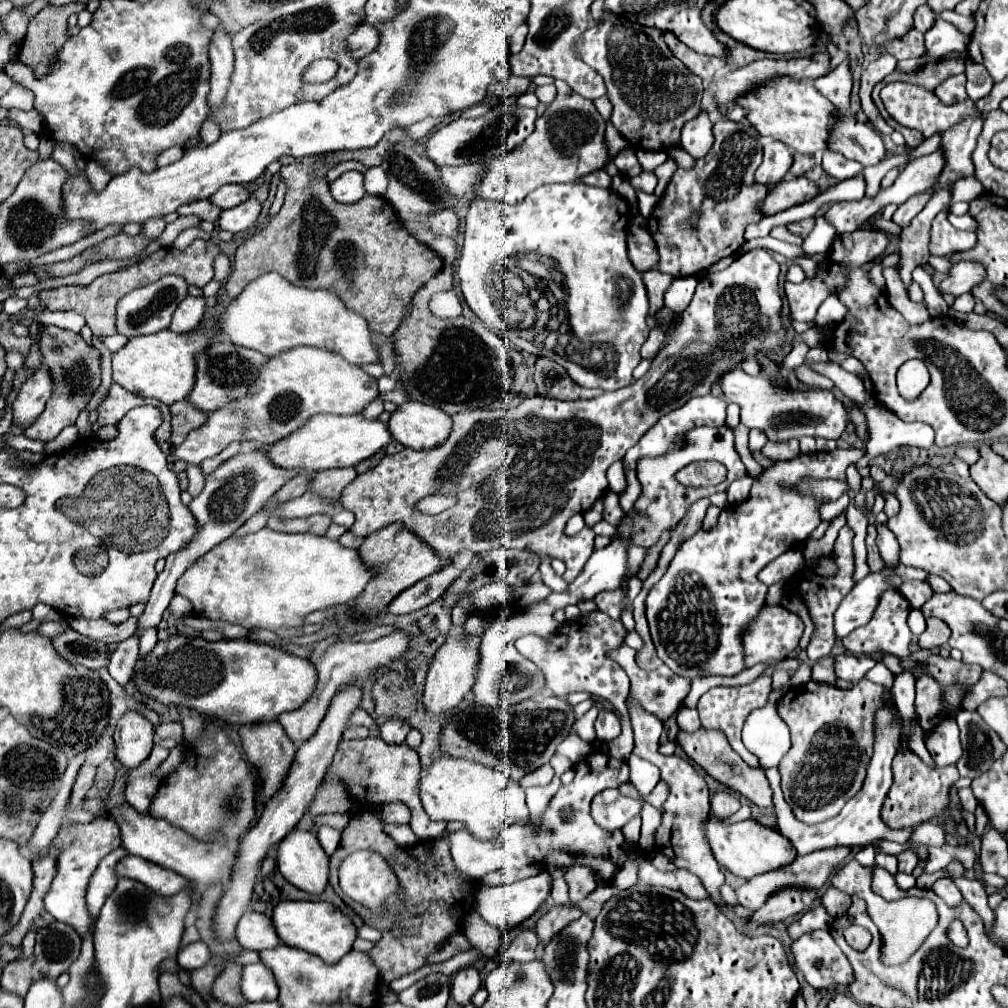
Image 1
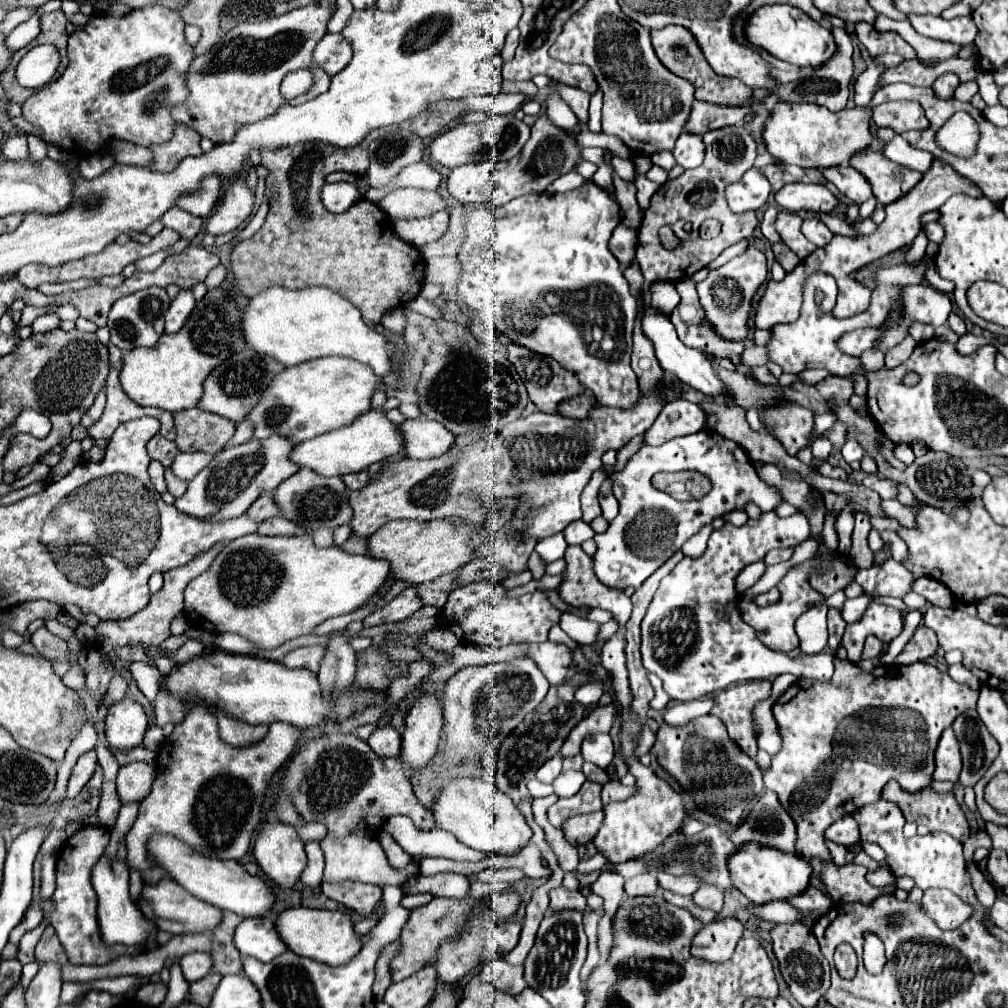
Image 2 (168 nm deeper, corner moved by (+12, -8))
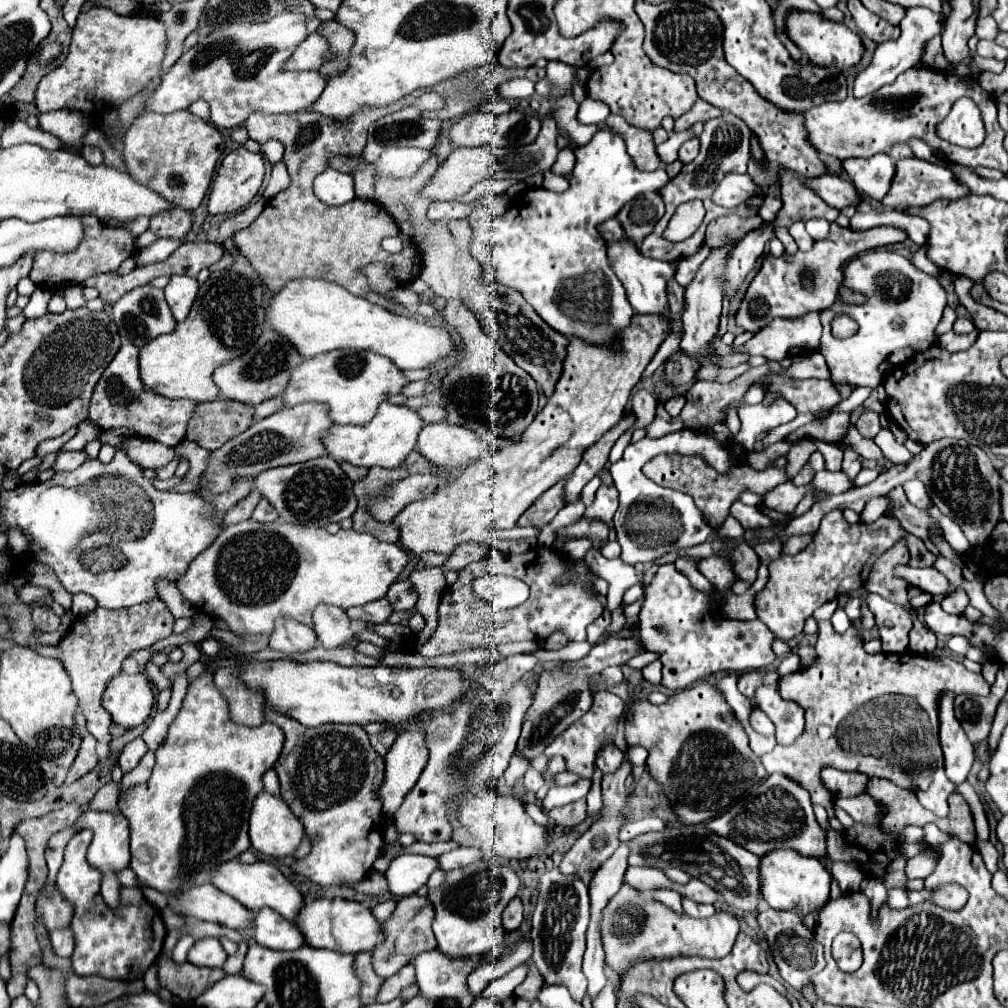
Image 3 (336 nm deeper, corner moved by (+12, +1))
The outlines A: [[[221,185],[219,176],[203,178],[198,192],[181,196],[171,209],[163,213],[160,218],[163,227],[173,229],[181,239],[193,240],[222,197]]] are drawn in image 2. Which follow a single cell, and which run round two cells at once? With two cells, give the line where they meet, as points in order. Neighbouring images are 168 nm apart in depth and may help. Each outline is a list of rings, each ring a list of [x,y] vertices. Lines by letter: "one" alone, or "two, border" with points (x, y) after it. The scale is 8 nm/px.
A: two, border (174, 206), (179, 206), (186, 212), (204, 219)

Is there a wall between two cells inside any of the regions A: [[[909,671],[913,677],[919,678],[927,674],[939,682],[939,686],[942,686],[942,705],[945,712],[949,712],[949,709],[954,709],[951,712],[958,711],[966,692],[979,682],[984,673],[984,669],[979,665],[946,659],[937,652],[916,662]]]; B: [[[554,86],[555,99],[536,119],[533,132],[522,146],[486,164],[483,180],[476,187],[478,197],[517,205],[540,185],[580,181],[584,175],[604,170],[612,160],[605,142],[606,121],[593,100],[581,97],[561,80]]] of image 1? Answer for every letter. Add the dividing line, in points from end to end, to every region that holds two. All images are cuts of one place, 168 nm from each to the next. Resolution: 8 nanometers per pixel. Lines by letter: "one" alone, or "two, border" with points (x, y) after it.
A: one
B: one

